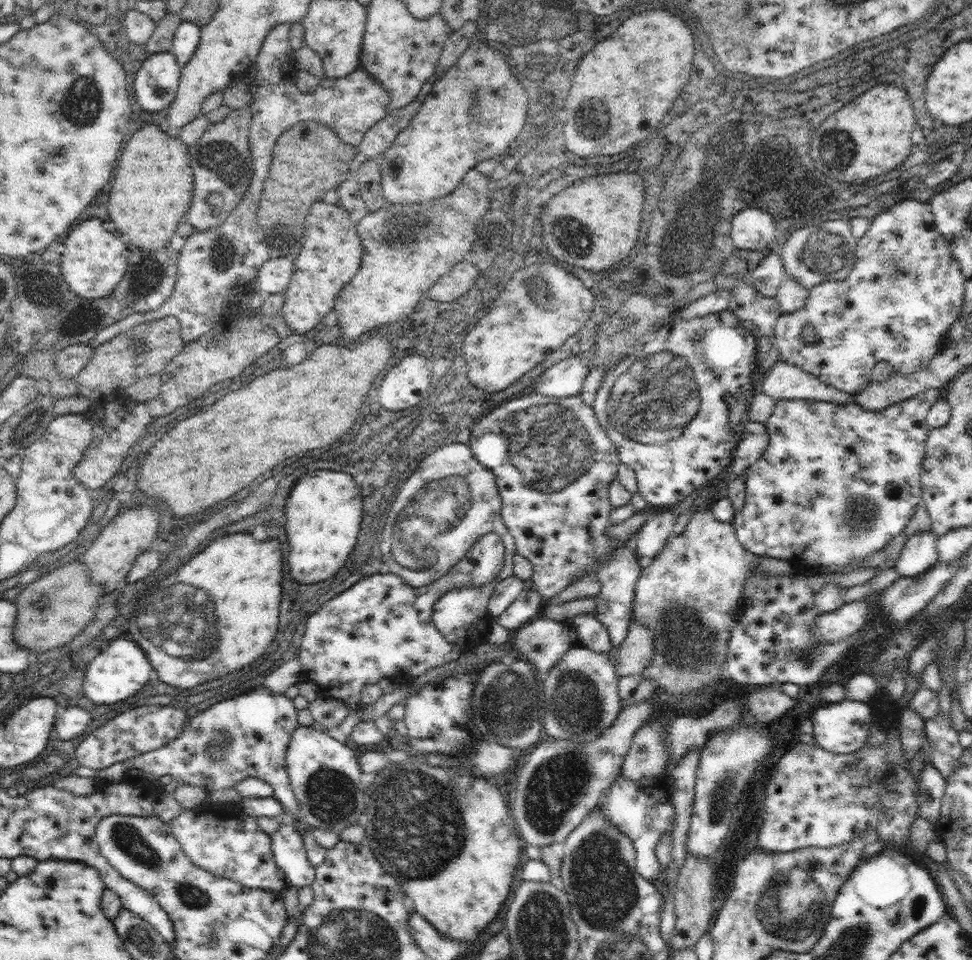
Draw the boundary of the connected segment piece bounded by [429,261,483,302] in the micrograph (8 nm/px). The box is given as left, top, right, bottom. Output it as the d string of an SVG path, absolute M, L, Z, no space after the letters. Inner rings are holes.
M461 261L452 271L444 274L444 277L440 277L438 282L429 287L430 296L438 302L450 302L454 298L460 298L474 286L478 274L483 274L483 271L474 264Z

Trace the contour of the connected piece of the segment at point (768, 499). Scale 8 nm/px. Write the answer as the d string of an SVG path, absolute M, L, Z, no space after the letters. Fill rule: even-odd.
M930 388L926 392L920 392L912 398L903 400L900 404L890 405L880 411L866 410L854 401L840 404L839 402L818 401L813 398L778 399L770 418L765 422L769 436L768 448L754 464L745 470L745 503L742 510L735 512L732 520L735 535L740 544L759 557L792 560L805 563L812 568L821 566L821 568L829 568L830 571L839 570L840 572L846 572L846 570L843 571L843 568L849 563L863 562L875 551L884 549L894 536L898 536L905 530L922 500L921 473L929 433L927 414L938 398L938 389Z

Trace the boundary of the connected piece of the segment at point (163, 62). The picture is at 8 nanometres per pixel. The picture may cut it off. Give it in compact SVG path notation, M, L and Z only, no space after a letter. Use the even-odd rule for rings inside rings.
M158 52L146 56L146 62L141 64L140 70L135 74L134 92L137 102L147 112L158 112L176 98L182 69L178 66L177 58L170 52Z

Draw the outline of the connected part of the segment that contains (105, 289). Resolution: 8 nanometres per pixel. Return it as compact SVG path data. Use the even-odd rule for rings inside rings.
M89 218L85 222L73 226L62 242L66 250L60 256L62 276L68 286L82 298L104 298L110 296L126 274L130 252L114 234L104 230L100 218Z

